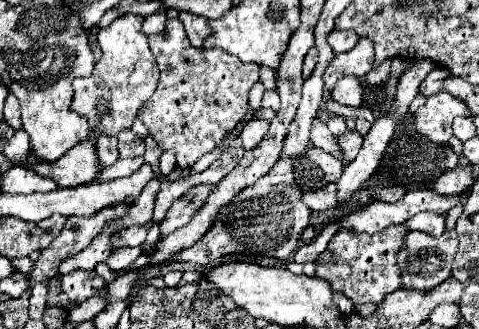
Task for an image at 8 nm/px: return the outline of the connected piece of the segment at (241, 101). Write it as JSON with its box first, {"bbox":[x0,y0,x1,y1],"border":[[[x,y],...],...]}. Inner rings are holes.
{"bbox":[139,18,259,166],"border":[[[169,18],[163,34],[149,36],[149,48],[157,58],[161,80],[155,94],[141,106],[139,120],[151,130],[151,136],[161,150],[173,150],[177,154],[177,166],[193,166],[203,154],[215,150],[225,134],[245,116],[249,90],[259,80],[259,64],[243,64],[237,56],[231,56],[221,48],[193,48],[179,18]]]}

